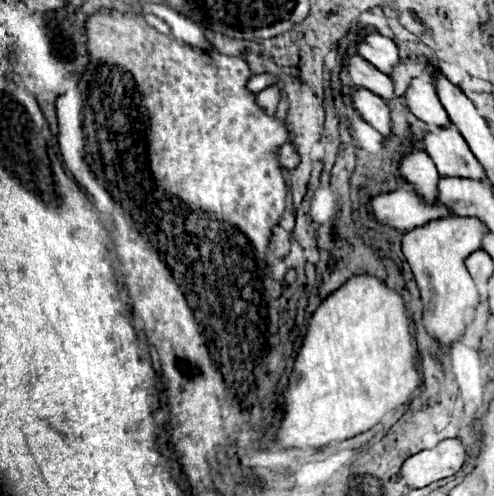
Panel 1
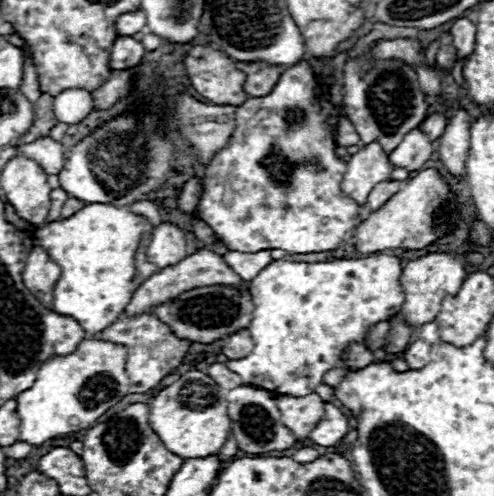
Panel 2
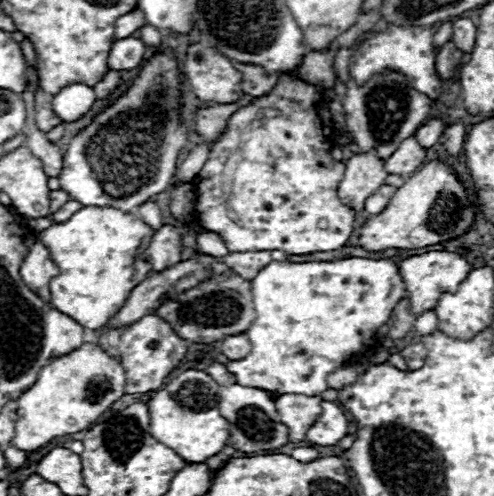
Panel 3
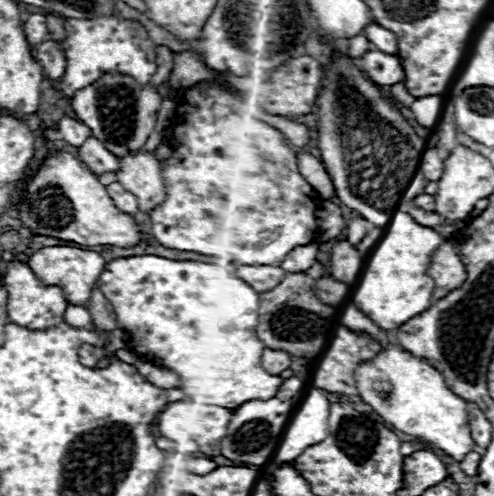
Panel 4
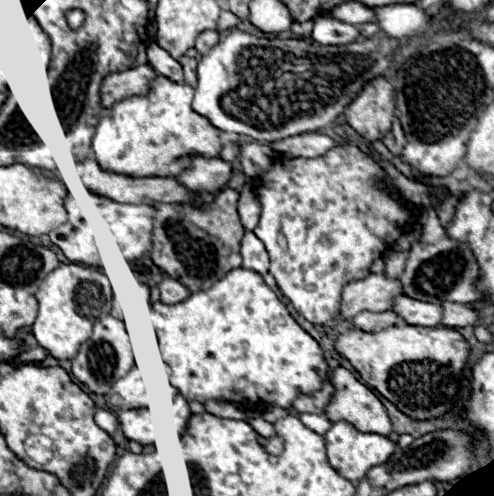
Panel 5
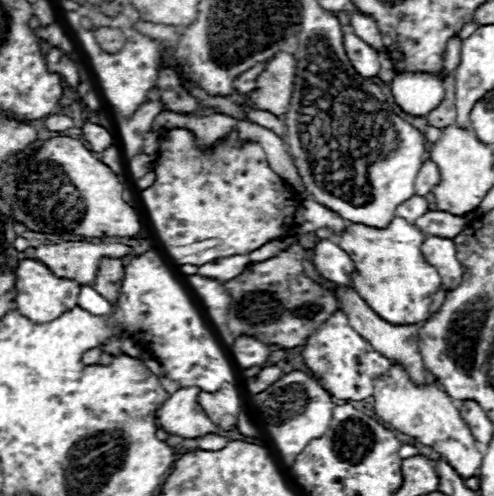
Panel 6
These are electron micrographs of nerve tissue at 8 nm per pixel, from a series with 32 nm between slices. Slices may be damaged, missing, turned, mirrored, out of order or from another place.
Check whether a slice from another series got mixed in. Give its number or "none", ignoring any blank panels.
1

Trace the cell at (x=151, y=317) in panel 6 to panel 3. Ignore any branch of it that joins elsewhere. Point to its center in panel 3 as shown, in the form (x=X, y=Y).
(x=311, y=317)

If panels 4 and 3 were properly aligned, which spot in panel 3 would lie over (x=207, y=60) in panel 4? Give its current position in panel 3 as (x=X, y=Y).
(x=296, y=63)

